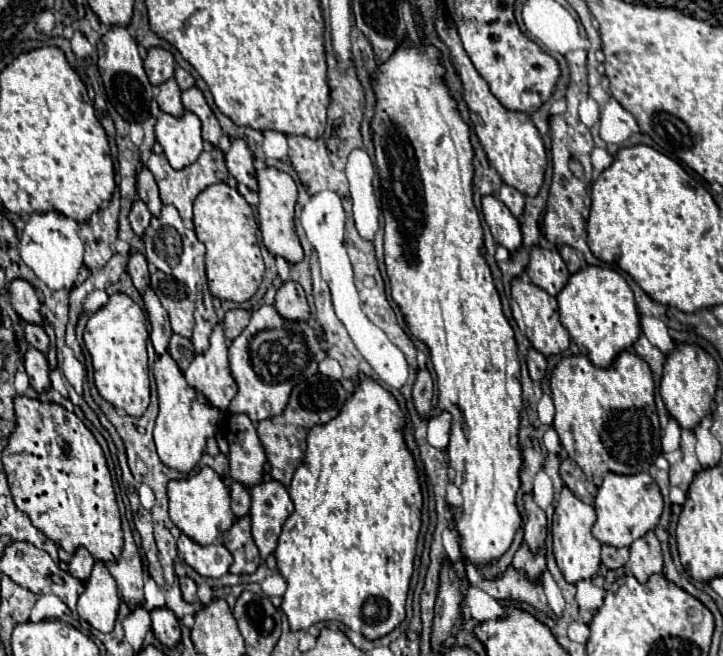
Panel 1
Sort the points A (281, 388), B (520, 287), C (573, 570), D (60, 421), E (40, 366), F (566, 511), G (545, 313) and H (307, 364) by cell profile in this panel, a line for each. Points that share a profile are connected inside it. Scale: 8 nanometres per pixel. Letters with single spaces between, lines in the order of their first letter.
A H
B G
C F
D
E

